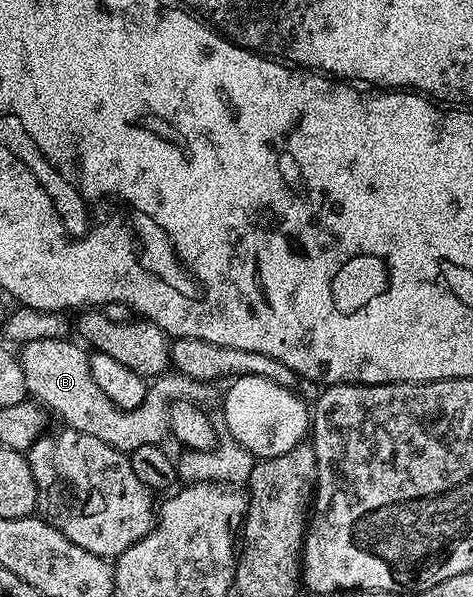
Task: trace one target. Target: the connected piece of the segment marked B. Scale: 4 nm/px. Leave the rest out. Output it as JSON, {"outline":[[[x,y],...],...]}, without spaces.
{"outline":[[[42,339],[22,344],[17,358],[25,373],[25,385],[28,396],[42,405],[52,416],[60,415],[66,426],[82,435],[97,437],[113,449],[129,453],[141,449],[141,445],[162,444],[169,435],[169,408],[172,403],[186,401],[198,405],[207,405],[215,395],[215,387],[209,383],[198,383],[178,373],[159,376],[148,386],[145,401],[132,411],[122,411],[93,381],[89,373],[89,355],[78,342],[66,339]]]}

